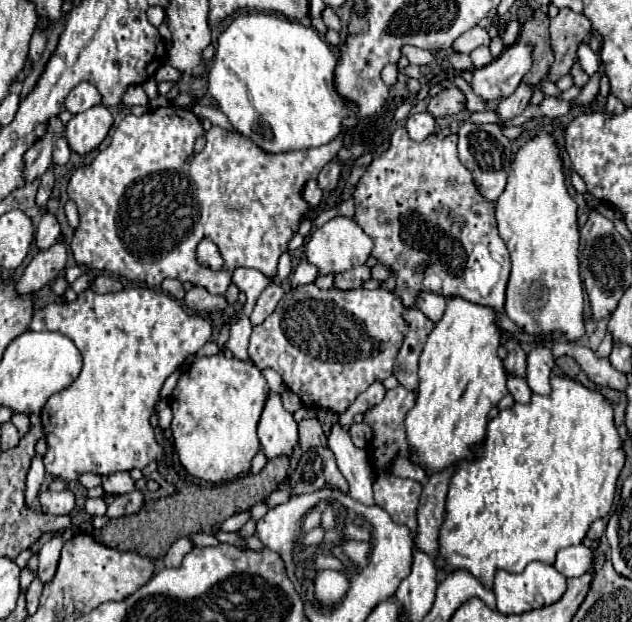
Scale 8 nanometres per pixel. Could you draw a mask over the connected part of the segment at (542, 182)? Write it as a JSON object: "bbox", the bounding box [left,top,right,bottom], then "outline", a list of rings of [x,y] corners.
{"bbox":[497,133,585,341],"outline":[[[539,133],[519,149],[507,187],[497,199],[497,223],[511,255],[505,315],[529,335],[557,331],[569,341],[579,341],[585,335],[585,299],[577,257],[577,205],[567,193],[559,149],[549,133]]]}

